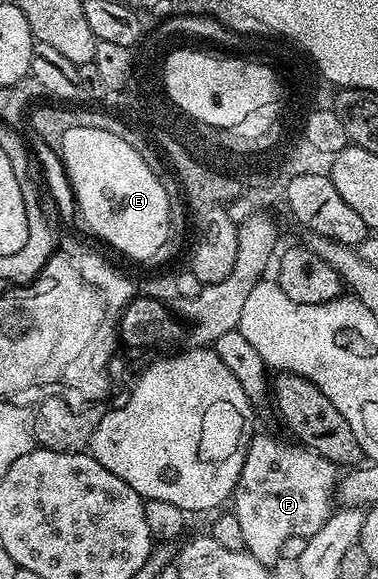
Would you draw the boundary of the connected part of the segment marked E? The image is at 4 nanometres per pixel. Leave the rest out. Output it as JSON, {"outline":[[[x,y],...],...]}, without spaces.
{"outline":[[[68,129],[64,133],[60,154],[62,163],[66,167],[67,177],[70,178],[71,189],[74,192],[74,198],[77,200],[81,211],[80,219],[84,224],[91,227],[93,234],[106,235],[110,243],[115,243],[117,247],[122,247],[119,256],[126,253],[129,255],[151,255],[154,247],[162,244],[162,239],[172,229],[170,223],[170,199],[171,192],[161,179],[141,161],[132,160],[131,140],[115,137],[113,133],[108,133],[104,129]]]}

